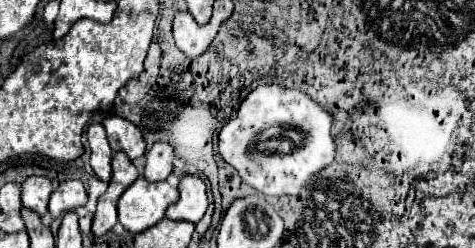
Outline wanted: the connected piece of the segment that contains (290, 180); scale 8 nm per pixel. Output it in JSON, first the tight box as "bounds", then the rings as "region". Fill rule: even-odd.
{"bounds":[219,83,337,197],"region":[[[277,83],[271,85],[259,85],[253,89],[239,105],[237,115],[221,129],[219,133],[219,153],[221,157],[233,165],[241,179],[251,185],[253,189],[261,191],[263,195],[271,197],[297,197],[301,189],[327,165],[335,161],[337,155],[337,143],[331,133],[333,129],[333,113],[323,107],[321,103],[313,101],[307,93],[301,89],[289,89]],[[269,127],[297,127],[303,133],[305,141],[299,149],[293,153],[269,153],[269,151],[257,151],[253,145],[255,135]]]}

